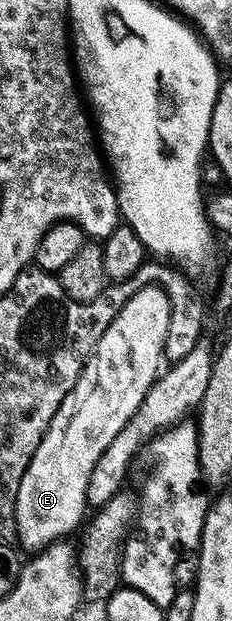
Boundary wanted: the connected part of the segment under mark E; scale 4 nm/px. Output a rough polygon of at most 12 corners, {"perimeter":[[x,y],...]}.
{"perimeter":[[140,287],[20,480],[23,551],[87,517],[88,476],[158,377],[170,297]]}

